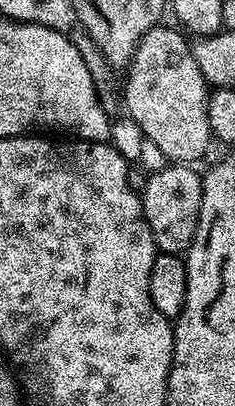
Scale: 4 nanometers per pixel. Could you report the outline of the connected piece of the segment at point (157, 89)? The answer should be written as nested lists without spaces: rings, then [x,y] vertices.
[[[165,24],[153,26],[150,32],[142,36],[136,46],[131,64],[126,68],[128,79],[122,82],[123,109],[127,117],[134,119],[145,139],[160,154],[165,154],[172,164],[196,164],[196,161],[208,150],[208,142],[213,141],[210,120],[208,119],[208,95],[210,87],[205,82],[198,68],[198,60],[194,60],[189,39],[179,29],[171,30]]]

